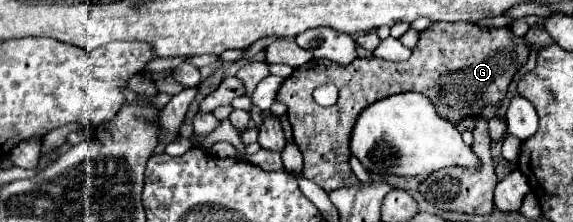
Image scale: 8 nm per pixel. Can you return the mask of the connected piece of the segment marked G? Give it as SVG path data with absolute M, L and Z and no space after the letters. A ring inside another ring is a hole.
M434 23L430 29L420 33L420 41L412 51L412 57L406 61L384 61L378 57L368 57L368 59L356 59L344 67L336 65L328 59L312 59L312 61L304 63L302 67L294 69L294 73L288 79L284 79L284 83L280 85L280 89L276 93L276 101L284 103L288 107L288 119L294 129L294 141L304 155L302 175L306 179L314 181L316 185L320 185L326 193L340 189L348 183L358 183L354 171L350 169L350 135L352 135L356 119L360 117L360 113L366 107L370 107L372 103L376 103L384 97L390 97L394 93L418 91L418 93L428 95L430 101L434 101L440 117L450 119L452 123L458 123L466 117L472 117L472 115L484 111L488 105L500 103L512 77L516 75L520 65L526 63L528 51L530 51L530 45L522 37L512 35L512 31L508 27L482 29L472 23ZM326 83L334 83L338 87L340 97L334 107L320 107L312 97L312 91L320 85L326 85Z

